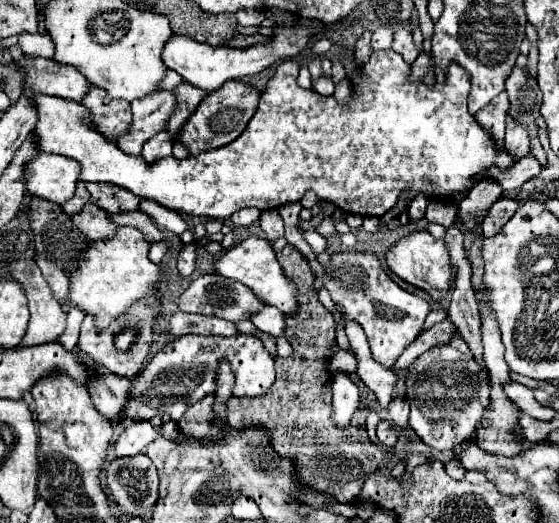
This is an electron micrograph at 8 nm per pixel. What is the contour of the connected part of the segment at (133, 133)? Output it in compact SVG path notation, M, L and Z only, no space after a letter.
M159 90L157 94L153 92L149 98L131 102L131 110L133 110L133 126L129 134L117 138L117 144L127 154L141 154L143 142L161 132L167 126L171 114L175 114L177 96L173 90Z

